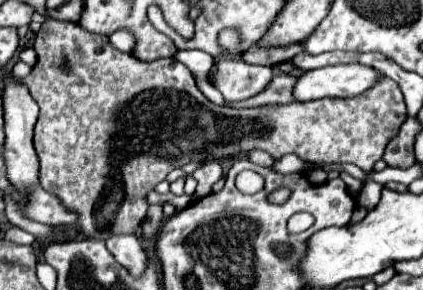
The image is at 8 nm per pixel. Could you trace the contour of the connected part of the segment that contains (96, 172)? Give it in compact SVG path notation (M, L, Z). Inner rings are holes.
M48 18L36 33L33 46L37 64L31 74L23 78L23 84L39 104L39 118L35 124L35 150L41 162L39 186L55 194L67 210L77 214L75 228L79 228L85 238L107 240L115 234L137 234L147 214L145 194L163 182L171 168L195 160L221 160L249 150L265 150L275 160L285 154L297 154L307 162L349 162L371 172L373 164L381 160L389 138L393 138L405 122L401 90L387 76L379 78L375 86L353 98L323 98L303 104L233 110L209 102L195 86L185 64L163 58L147 62L147 72L141 72L141 62L113 48L109 36L91 34L73 22Z

